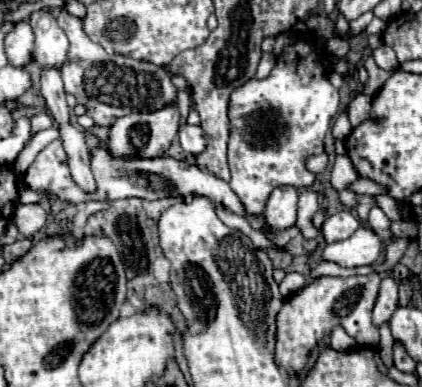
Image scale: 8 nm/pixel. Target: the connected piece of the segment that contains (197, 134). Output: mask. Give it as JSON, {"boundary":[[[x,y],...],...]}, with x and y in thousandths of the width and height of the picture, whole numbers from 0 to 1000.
{"boundary":[[[441,320],[441,326],[427,336],[427,372],[431,372],[436,393],[469,403],[469,398],[488,382],[483,336],[479,336],[474,326],[450,326],[450,320]]]}

